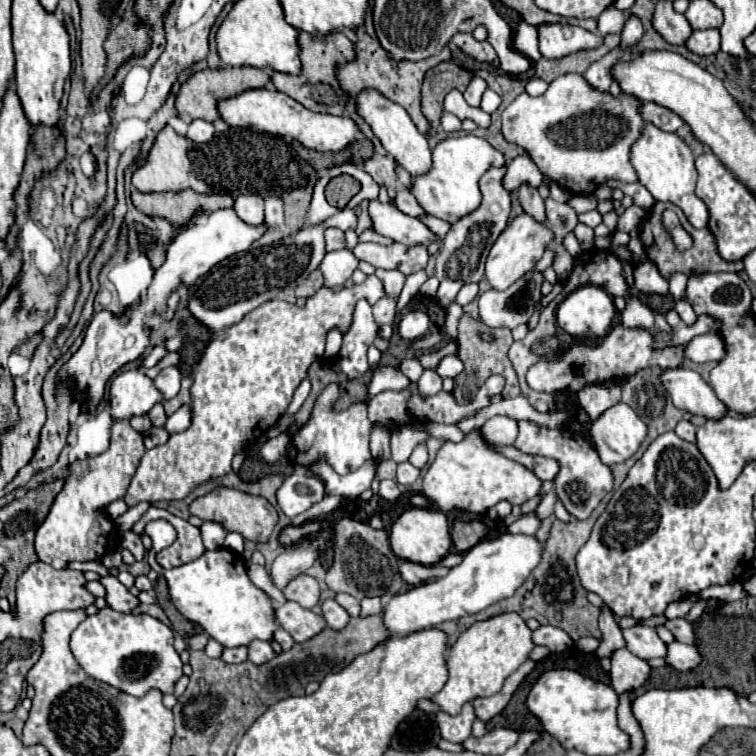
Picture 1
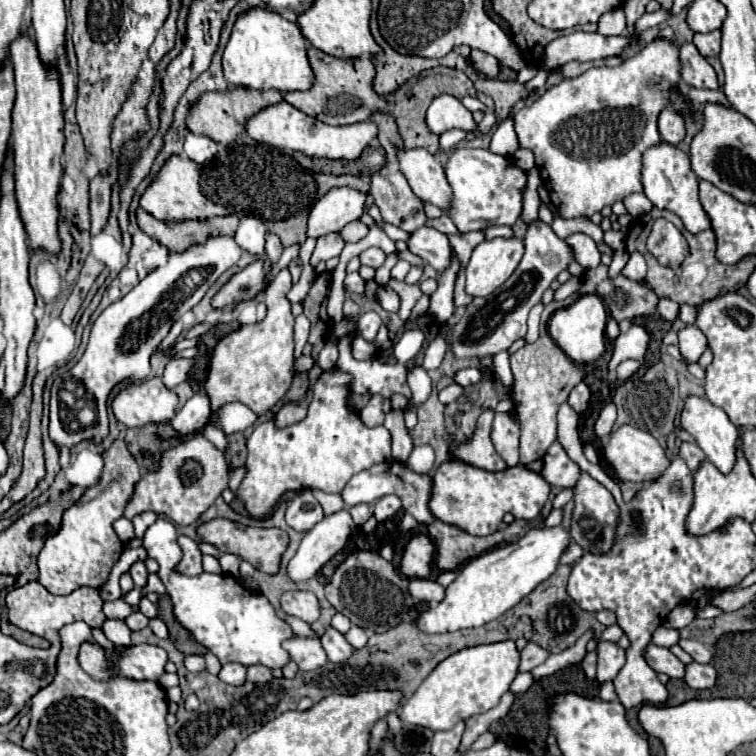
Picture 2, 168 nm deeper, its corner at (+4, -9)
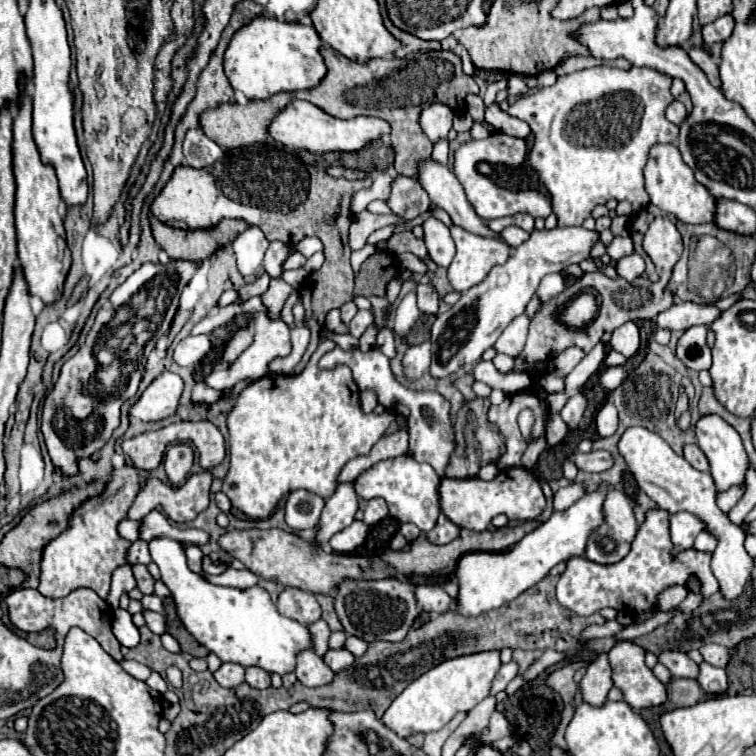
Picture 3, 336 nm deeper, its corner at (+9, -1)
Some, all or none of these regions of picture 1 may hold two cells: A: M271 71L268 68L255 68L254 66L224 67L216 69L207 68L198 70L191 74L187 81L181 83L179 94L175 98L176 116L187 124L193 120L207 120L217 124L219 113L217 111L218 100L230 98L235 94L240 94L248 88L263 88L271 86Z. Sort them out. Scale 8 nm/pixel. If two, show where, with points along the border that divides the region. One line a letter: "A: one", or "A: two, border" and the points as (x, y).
A: one

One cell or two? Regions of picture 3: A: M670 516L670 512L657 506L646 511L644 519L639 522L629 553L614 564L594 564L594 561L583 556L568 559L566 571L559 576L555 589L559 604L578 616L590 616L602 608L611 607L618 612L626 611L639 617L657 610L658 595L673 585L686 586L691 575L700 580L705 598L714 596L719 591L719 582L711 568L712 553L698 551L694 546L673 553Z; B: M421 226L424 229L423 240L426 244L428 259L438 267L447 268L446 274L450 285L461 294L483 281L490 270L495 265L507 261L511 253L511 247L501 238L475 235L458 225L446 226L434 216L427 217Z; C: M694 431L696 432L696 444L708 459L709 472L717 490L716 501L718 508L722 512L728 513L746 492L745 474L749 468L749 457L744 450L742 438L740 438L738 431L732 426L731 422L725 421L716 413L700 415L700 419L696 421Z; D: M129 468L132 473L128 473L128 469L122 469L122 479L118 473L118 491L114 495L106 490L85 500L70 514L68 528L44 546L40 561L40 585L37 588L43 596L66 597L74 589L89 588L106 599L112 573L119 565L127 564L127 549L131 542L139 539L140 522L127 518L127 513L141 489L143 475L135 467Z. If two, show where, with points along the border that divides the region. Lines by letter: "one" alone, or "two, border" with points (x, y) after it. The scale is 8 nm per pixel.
A: one
B: two, border (449, 226), (455, 253), (447, 268)
C: two, border (744, 484), (735, 484), (725, 491), (717, 492)
D: two, border (126, 518), (117, 525), (116, 529), (123, 538), (130, 542)

